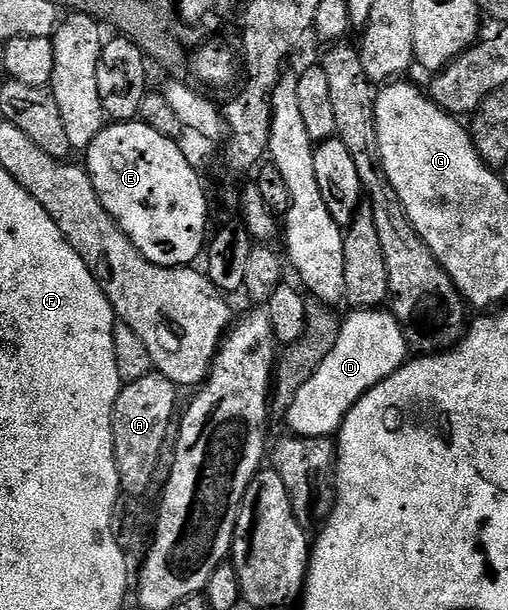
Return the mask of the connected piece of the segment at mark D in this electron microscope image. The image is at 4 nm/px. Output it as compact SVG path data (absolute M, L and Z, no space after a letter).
M375 308L372 310L354 310L350 312L350 316L345 320L345 318L341 321L341 324L338 327L337 340L335 340L334 346L332 346L332 350L330 350L329 354L324 358L321 362L320 366L316 370L315 374L313 374L312 378L298 390L297 394L295 394L295 398L290 405L287 414L285 416L284 422L285 425L288 424L289 430L295 437L300 438L328 438L332 435L335 435L342 426L343 420L346 418L347 413L354 407L356 400L360 398L360 396L367 394L371 390L372 387L375 387L376 384L382 383L384 379L388 376L394 374L399 368L405 363L410 356L410 349L404 340L402 329L399 326L399 322L395 320L394 315L390 313L390 311Z

